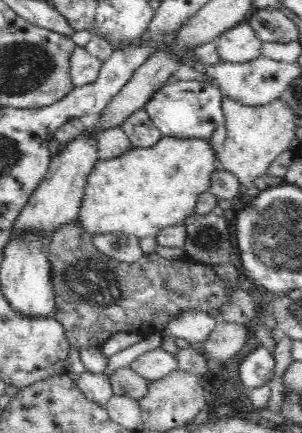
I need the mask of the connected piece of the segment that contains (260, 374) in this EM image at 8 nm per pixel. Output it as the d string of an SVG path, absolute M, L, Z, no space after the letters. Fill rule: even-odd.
M255 348L251 350L239 364L239 380L245 390L255 390L261 386L269 386L275 378L277 362L275 362L275 352L267 348Z

